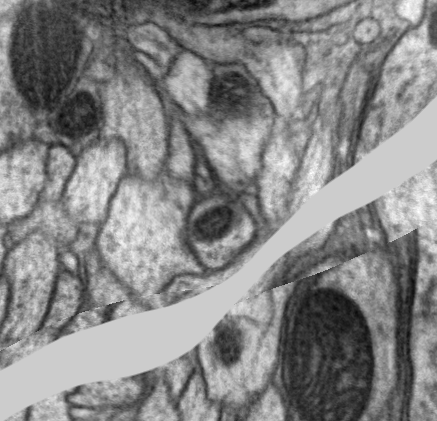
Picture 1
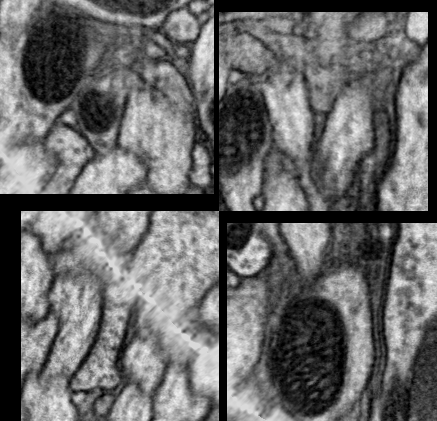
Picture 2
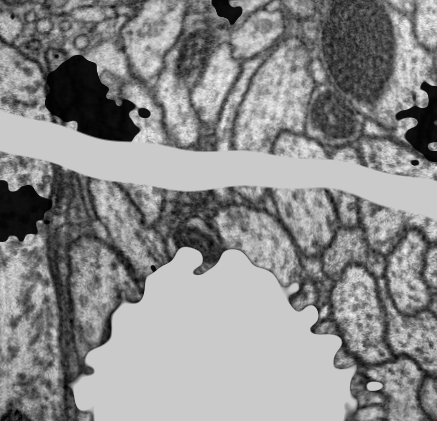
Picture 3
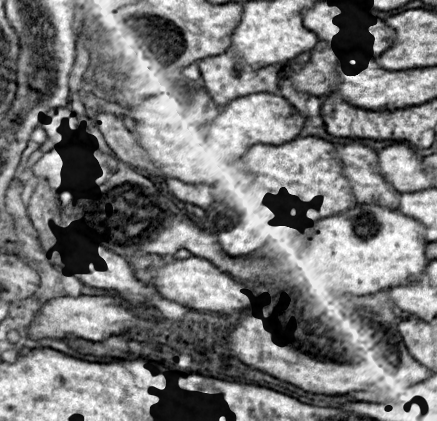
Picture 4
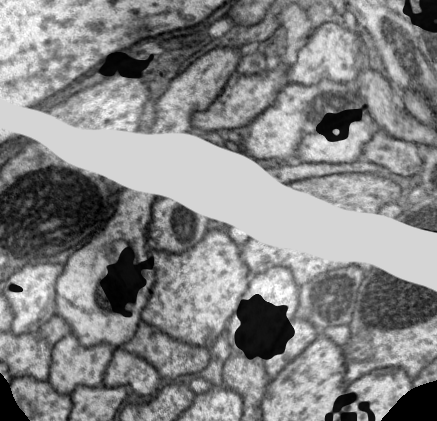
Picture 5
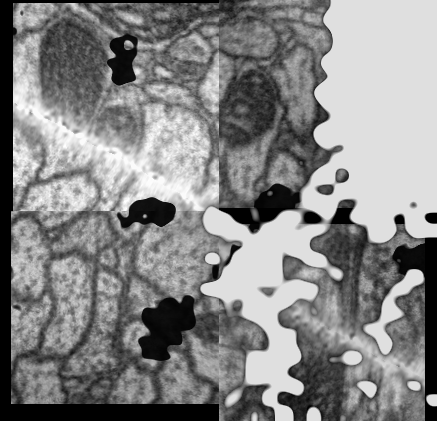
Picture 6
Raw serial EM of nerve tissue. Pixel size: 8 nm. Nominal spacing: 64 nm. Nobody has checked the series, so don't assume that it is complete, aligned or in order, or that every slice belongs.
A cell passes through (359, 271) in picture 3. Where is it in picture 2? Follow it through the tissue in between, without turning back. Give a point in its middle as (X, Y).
(75, 297)

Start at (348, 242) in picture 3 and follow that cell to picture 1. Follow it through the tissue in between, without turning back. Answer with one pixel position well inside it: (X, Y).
(52, 219)

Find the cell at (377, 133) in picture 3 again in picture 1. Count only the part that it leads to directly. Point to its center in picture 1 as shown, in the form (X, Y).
(44, 133)

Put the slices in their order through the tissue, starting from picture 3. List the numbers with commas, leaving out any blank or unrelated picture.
3, 5, 1, 6, 2, 4

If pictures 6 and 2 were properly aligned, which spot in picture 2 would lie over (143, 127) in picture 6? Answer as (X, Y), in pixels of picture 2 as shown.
(126, 109)

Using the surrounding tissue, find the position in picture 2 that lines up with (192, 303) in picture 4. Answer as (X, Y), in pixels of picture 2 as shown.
(325, 228)

